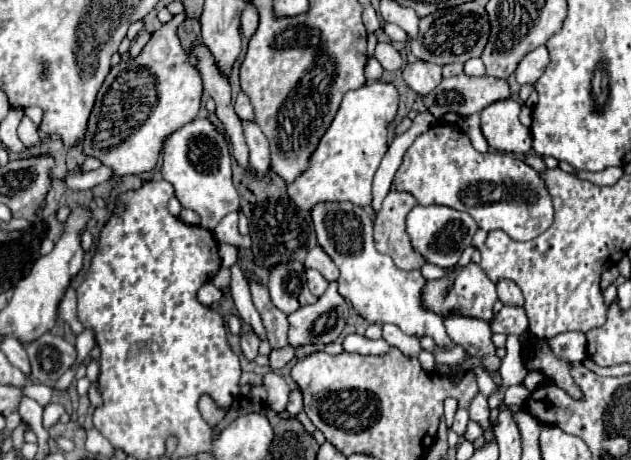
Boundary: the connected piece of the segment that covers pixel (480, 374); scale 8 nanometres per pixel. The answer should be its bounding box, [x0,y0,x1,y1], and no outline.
[469,367,497,397]

